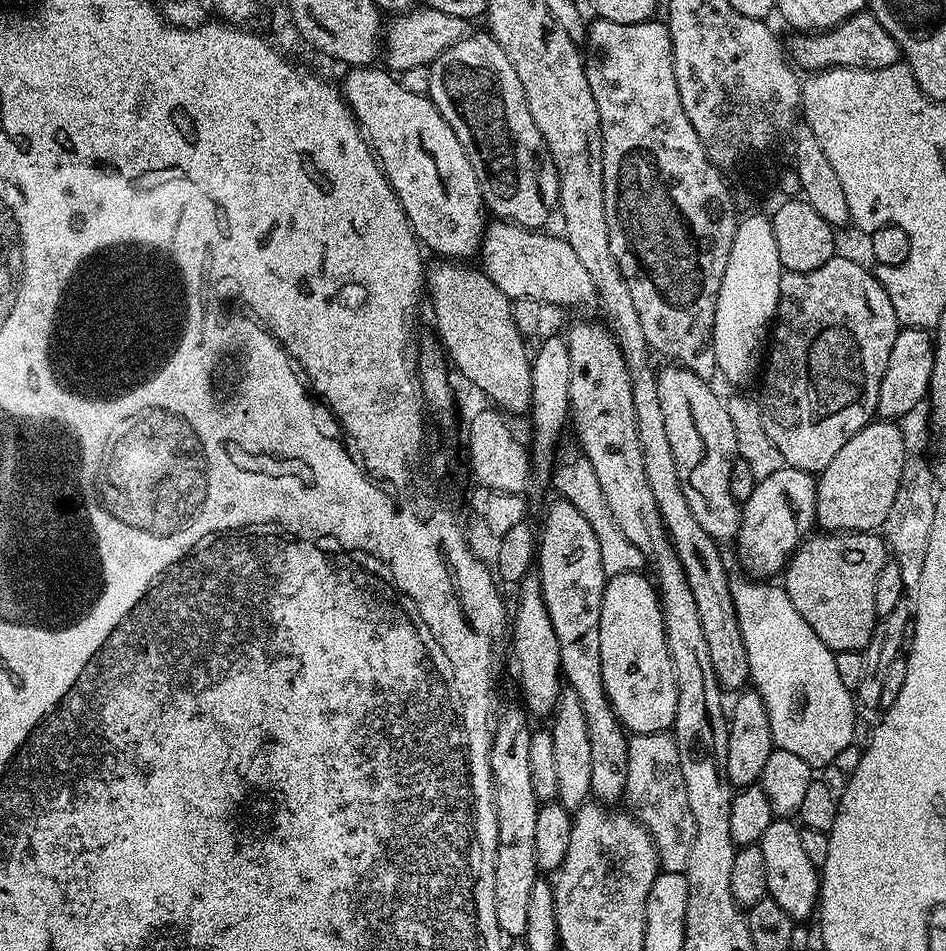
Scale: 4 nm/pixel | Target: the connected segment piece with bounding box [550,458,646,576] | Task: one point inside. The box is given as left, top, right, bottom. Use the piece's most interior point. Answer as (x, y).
(577, 483)

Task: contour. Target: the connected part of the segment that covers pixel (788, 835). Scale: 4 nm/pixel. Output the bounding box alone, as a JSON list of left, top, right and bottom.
[759,818,821,922]

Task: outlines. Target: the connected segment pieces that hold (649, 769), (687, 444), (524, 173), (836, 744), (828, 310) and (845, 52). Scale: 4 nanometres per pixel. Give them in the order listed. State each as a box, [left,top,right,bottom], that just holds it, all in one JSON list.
[[624,731,696,873],[658,366,741,542],[427,35,560,230],[719,546,858,770],[758,254,902,474],[786,10,902,70]]

